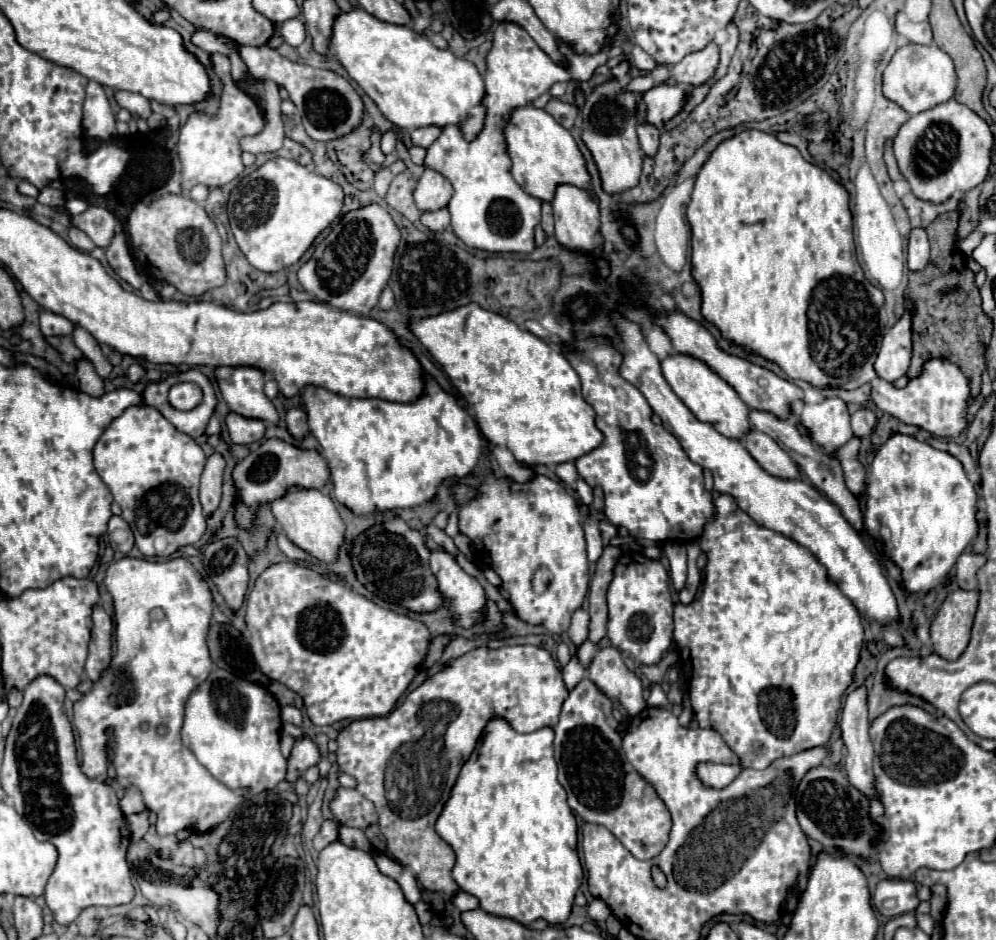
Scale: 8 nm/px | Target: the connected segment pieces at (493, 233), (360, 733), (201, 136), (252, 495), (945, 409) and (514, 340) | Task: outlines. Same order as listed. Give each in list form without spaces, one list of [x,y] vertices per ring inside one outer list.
[[[497,23],[497,31],[493,31],[493,47],[487,55],[487,73],[485,73],[485,97],[481,105],[485,107],[485,123],[483,129],[477,133],[473,141],[467,141],[463,137],[461,125],[447,125],[443,127],[439,139],[427,149],[425,157],[425,167],[441,173],[447,177],[453,185],[453,197],[449,201],[449,213],[451,213],[451,225],[455,235],[469,247],[485,249],[485,251],[515,251],[515,253],[531,253],[535,249],[535,239],[533,239],[533,229],[541,221],[541,199],[529,195],[523,191],[521,185],[511,177],[511,161],[507,157],[507,151],[503,149],[503,125],[507,123],[507,117],[511,109],[519,105],[527,105],[545,91],[551,89],[553,83],[557,81],[587,81],[591,73],[607,61],[607,49],[603,47],[597,55],[577,55],[567,45],[561,45],[561,53],[565,55],[565,61],[569,67],[559,67],[547,55],[535,45],[535,41],[529,37],[529,33],[515,23]]]
[[[505,645],[499,649],[477,647],[463,657],[449,661],[443,671],[431,675],[423,685],[411,691],[405,701],[389,715],[357,719],[337,735],[337,765],[341,771],[357,777],[357,791],[375,803],[379,813],[381,833],[387,837],[389,851],[395,861],[409,867],[419,885],[451,897],[457,883],[451,877],[455,865],[453,849],[437,835],[435,821],[439,819],[451,789],[457,783],[463,763],[475,751],[487,723],[495,717],[505,719],[515,731],[531,733],[559,723],[561,705],[567,699],[567,687],[561,671],[547,649],[535,645]]]
[[[211,53],[211,67],[215,75],[223,83],[223,91],[219,97],[219,109],[217,115],[209,115],[205,111],[195,111],[189,115],[187,123],[179,131],[179,143],[177,153],[181,159],[181,187],[185,191],[193,189],[195,185],[205,187],[221,187],[231,183],[237,175],[243,173],[241,163],[241,147],[239,139],[243,135],[255,135],[261,133],[267,125],[265,113],[261,111],[257,99],[253,99],[247,91],[243,91],[231,77],[231,63],[227,55]]]
[[[269,439],[261,443],[259,449],[251,451],[233,469],[235,485],[235,521],[237,527],[249,529],[257,521],[257,511],[261,505],[281,499],[291,487],[301,489],[321,489],[329,481],[329,469],[317,451],[301,451],[285,441]]]
[[[933,357],[923,363],[921,371],[917,377],[913,377],[903,389],[895,387],[893,383],[887,383],[883,379],[873,379],[871,381],[871,397],[877,409],[883,413],[893,415],[895,419],[907,423],[907,425],[917,425],[931,435],[937,437],[957,437],[963,433],[969,423],[967,423],[967,403],[971,399],[971,387],[969,379],[957,367],[953,361],[947,357]]]
[[[475,303],[423,317],[419,321],[409,321],[407,329],[423,343],[423,347],[443,367],[451,383],[469,403],[483,437],[493,445],[507,447],[519,463],[533,467],[575,461],[577,457],[593,451],[603,441],[603,433],[599,433],[595,427],[595,411],[581,397],[579,377],[563,357],[559,345],[547,343],[527,329],[515,325],[511,319],[487,311]]]

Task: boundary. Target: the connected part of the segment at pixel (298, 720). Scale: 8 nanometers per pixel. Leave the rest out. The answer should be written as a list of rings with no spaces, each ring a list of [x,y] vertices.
[[[293,705],[283,706],[281,708],[281,719],[283,722],[288,722],[296,726],[300,726],[302,724],[301,710]]]

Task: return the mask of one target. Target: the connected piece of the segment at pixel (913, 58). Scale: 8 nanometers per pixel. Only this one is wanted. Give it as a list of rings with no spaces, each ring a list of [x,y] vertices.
[[[911,43],[897,49],[891,63],[887,65],[883,73],[883,95],[901,105],[909,115],[917,115],[951,99],[955,93],[955,83],[955,67],[945,51],[941,51],[937,45]]]

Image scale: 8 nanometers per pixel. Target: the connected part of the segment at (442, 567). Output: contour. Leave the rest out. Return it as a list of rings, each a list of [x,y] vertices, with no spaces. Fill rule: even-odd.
[[[431,551],[431,571],[439,581],[439,591],[453,603],[451,613],[461,627],[471,627],[481,619],[485,591],[481,583],[465,573],[447,551]]]

